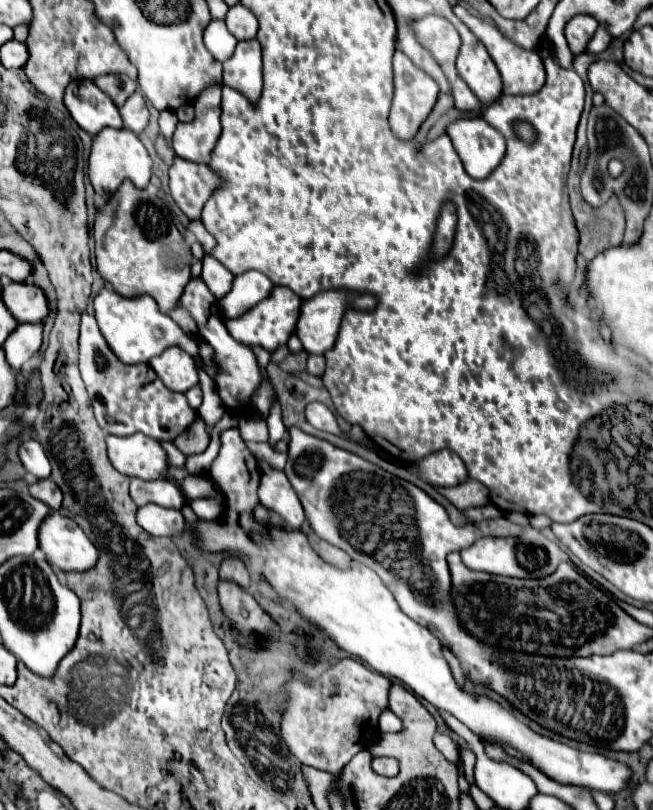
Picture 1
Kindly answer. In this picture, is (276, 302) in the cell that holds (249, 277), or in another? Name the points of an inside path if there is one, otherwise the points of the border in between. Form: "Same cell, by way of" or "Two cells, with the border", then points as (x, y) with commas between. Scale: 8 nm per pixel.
Two cells, with the border (225, 320), (243, 316), (248, 310), (251, 310), (262, 300), (268, 298), (275, 286)

